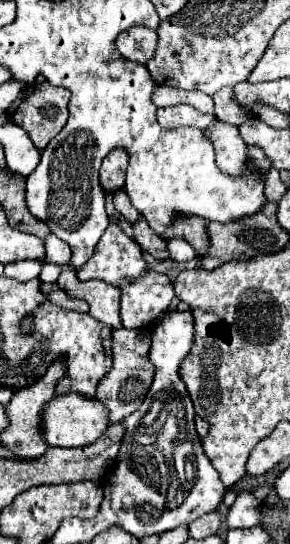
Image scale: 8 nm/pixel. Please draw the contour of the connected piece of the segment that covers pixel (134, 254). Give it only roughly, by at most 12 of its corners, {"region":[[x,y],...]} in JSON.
{"region":[[110,222],[78,278],[122,290],[124,328],[142,328],[174,298],[138,242]]}

